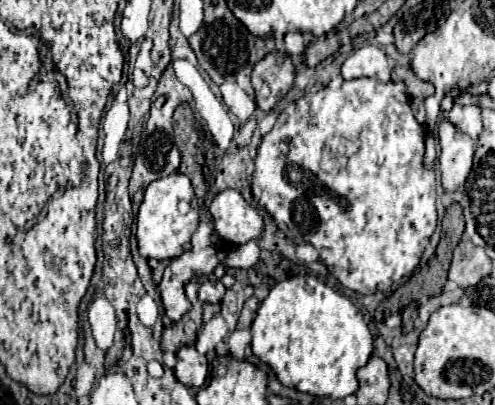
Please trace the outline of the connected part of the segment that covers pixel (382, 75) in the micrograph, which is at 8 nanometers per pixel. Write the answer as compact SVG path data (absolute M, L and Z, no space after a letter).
M364 45L354 51L342 65L344 79L358 79L358 77L374 77L378 81L390 81L390 67L386 61L386 53L380 47Z

